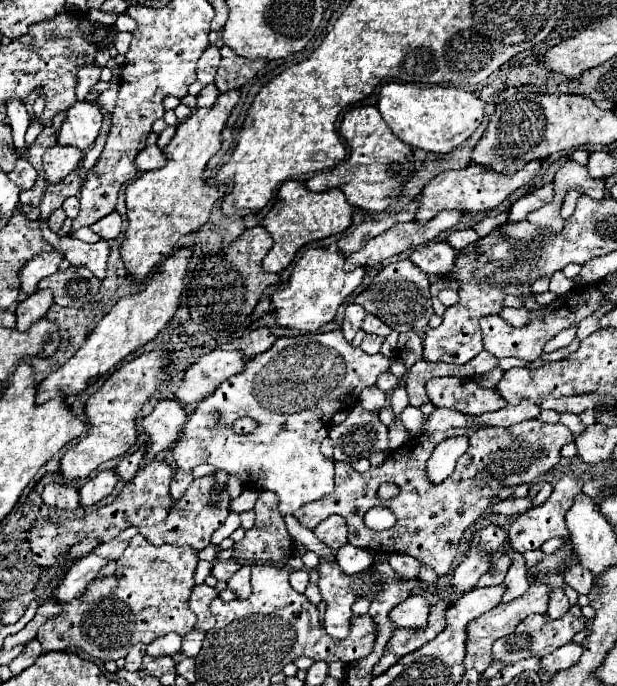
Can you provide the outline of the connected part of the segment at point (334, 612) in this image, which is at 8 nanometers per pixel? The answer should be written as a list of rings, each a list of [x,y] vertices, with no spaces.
[[[320,559],[318,573],[320,573],[318,587],[322,591],[322,599],[328,605],[324,613],[324,627],[328,635],[336,639],[346,639],[350,631],[352,603],[356,601],[356,597],[362,597],[368,591],[376,589],[378,583],[368,573],[346,575],[336,561]]]

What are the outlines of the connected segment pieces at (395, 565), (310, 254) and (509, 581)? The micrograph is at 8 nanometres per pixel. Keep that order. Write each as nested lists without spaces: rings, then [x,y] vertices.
[[[392,553],[392,555],[390,555],[390,565],[392,565],[392,569],[394,569],[402,579],[414,579],[414,577],[418,577],[420,561],[416,561],[416,559],[410,557],[410,555]]]
[[[310,247],[304,255],[296,261],[294,271],[290,275],[288,287],[284,291],[270,293],[276,325],[284,329],[298,329],[298,331],[318,331],[322,325],[334,319],[338,307],[346,301],[348,295],[360,285],[364,277],[364,269],[358,267],[352,273],[344,271],[344,257],[340,253],[330,253],[328,249]]]
[[[508,549],[508,555],[512,557],[512,567],[508,569],[506,573],[506,579],[504,583],[508,585],[504,597],[502,597],[502,603],[508,603],[520,595],[524,595],[530,587],[530,581],[528,581],[528,567],[524,563],[524,557],[522,553],[516,553],[512,549]]]

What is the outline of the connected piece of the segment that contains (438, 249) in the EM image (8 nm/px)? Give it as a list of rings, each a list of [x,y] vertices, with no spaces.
[[[430,243],[418,247],[410,259],[428,275],[444,275],[452,269],[456,251],[448,243]]]

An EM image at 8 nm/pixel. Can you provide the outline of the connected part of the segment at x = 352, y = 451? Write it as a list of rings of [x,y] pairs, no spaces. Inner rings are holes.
[[[360,403],[348,411],[344,423],[330,427],[328,437],[334,441],[334,461],[354,463],[374,451],[390,449],[388,427],[376,411],[366,411]]]

